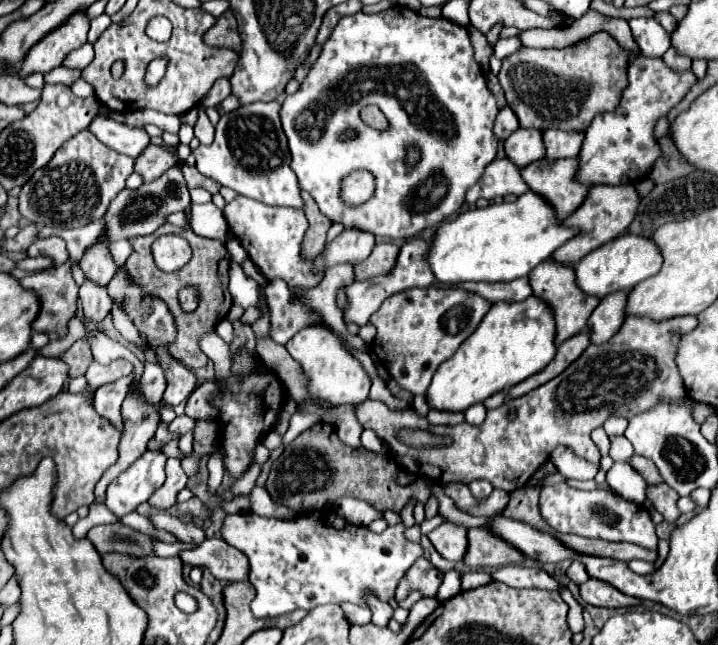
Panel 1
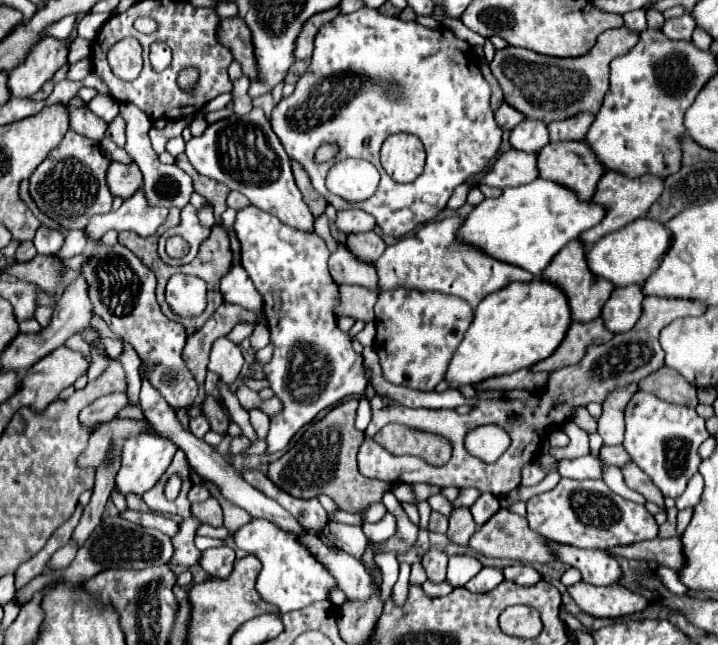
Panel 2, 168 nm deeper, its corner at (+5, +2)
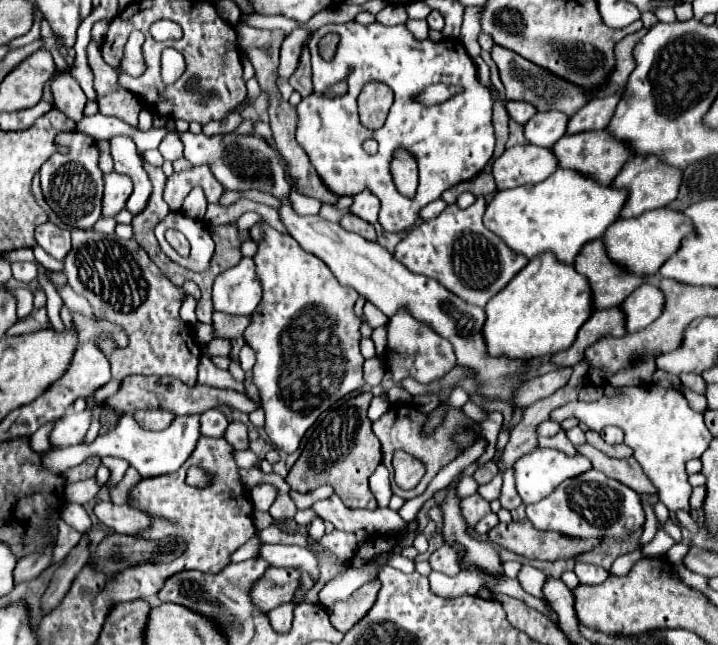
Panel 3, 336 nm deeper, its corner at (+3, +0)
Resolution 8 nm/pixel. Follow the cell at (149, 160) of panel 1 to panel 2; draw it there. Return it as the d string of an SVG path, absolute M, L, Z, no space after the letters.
M111 163L107 169L107 187L113 197L121 197L123 201L129 199L139 187L143 185L143 175L135 163Z

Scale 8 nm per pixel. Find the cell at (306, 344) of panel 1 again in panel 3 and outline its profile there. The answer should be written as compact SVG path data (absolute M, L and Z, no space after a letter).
M259 223L263 229L263 239L257 243L255 273L263 287L263 299L251 315L251 325L245 331L245 341L255 349L257 363L253 367L253 383L261 393L261 407L265 411L265 431L271 443L285 453L293 453L307 429L317 421L317 417L327 411L335 401L345 395L365 387L363 381L363 357L359 353L359 325L361 321L353 313L357 301L357 291L337 283L329 267L321 263L315 255L309 255L299 243L267 223Z

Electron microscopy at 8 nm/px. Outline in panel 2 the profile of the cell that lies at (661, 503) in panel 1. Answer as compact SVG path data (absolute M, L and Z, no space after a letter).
M633 461L623 465L621 473L623 473L623 479L625 479L627 487L639 491L647 501L651 501L651 503L655 503L659 507L665 507L663 505L663 493L659 493L659 489L655 489L653 481Z

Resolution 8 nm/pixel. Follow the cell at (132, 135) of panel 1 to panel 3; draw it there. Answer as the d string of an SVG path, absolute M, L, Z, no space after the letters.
M71 75L55 77L51 81L51 91L55 97L55 107L59 111L63 111L65 115L69 115L69 119L79 123L85 117L83 109L85 109L87 97L85 97L83 89L79 87L79 83Z

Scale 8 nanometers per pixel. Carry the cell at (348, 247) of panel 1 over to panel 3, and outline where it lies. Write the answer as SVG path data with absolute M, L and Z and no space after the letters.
M363 191L353 199L353 205L349 207L351 215L357 215L359 219L365 219L367 223L377 223L377 213L379 213L379 199L369 193Z

